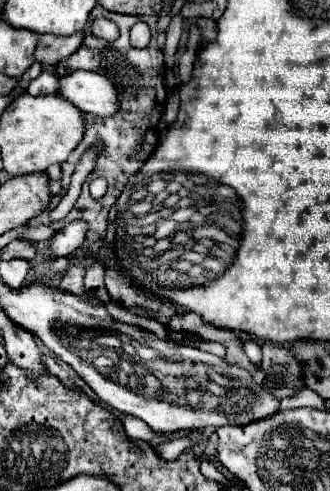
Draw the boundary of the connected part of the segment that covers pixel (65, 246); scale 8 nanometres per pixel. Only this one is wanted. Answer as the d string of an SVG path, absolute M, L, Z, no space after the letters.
M74 220L70 222L68 226L64 226L56 238L52 240L50 244L50 254L56 254L56 256L68 256L72 252L76 252L84 242L86 242L86 222L82 220Z

